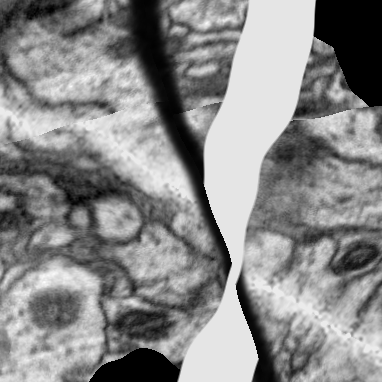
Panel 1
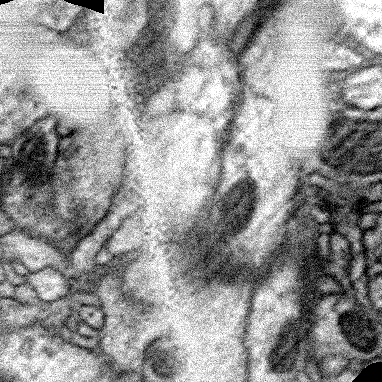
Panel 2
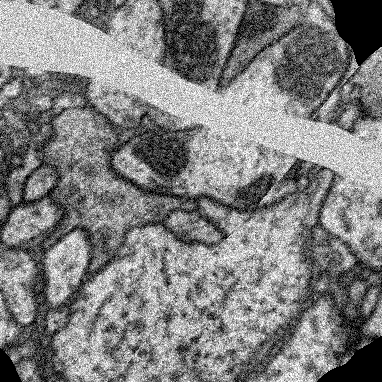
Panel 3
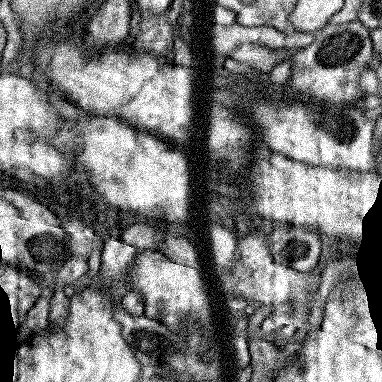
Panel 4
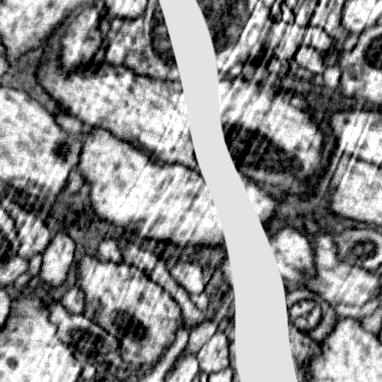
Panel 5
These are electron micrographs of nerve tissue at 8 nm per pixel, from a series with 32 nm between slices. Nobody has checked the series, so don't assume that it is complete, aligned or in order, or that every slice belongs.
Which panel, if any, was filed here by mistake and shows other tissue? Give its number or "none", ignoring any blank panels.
3

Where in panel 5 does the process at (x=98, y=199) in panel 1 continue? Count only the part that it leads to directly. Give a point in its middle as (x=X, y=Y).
(x=59, y=257)

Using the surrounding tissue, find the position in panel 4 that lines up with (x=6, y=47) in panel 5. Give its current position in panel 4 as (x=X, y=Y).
(x=21, y=33)

